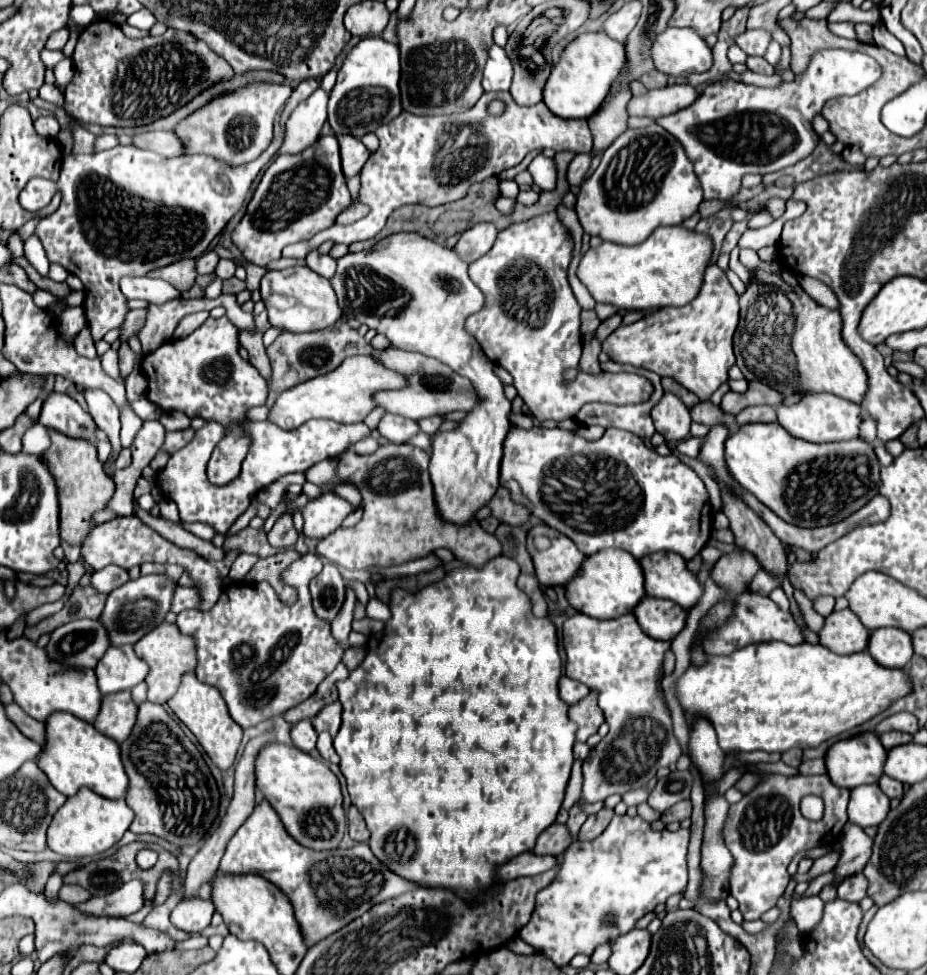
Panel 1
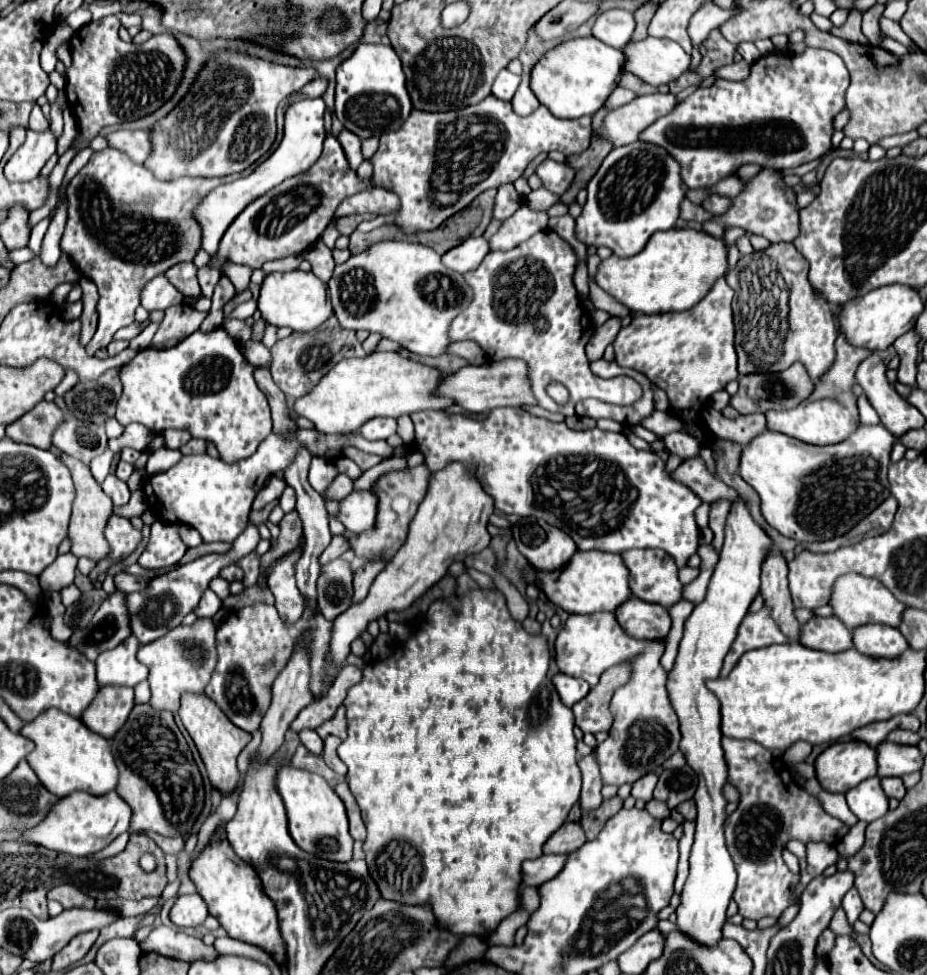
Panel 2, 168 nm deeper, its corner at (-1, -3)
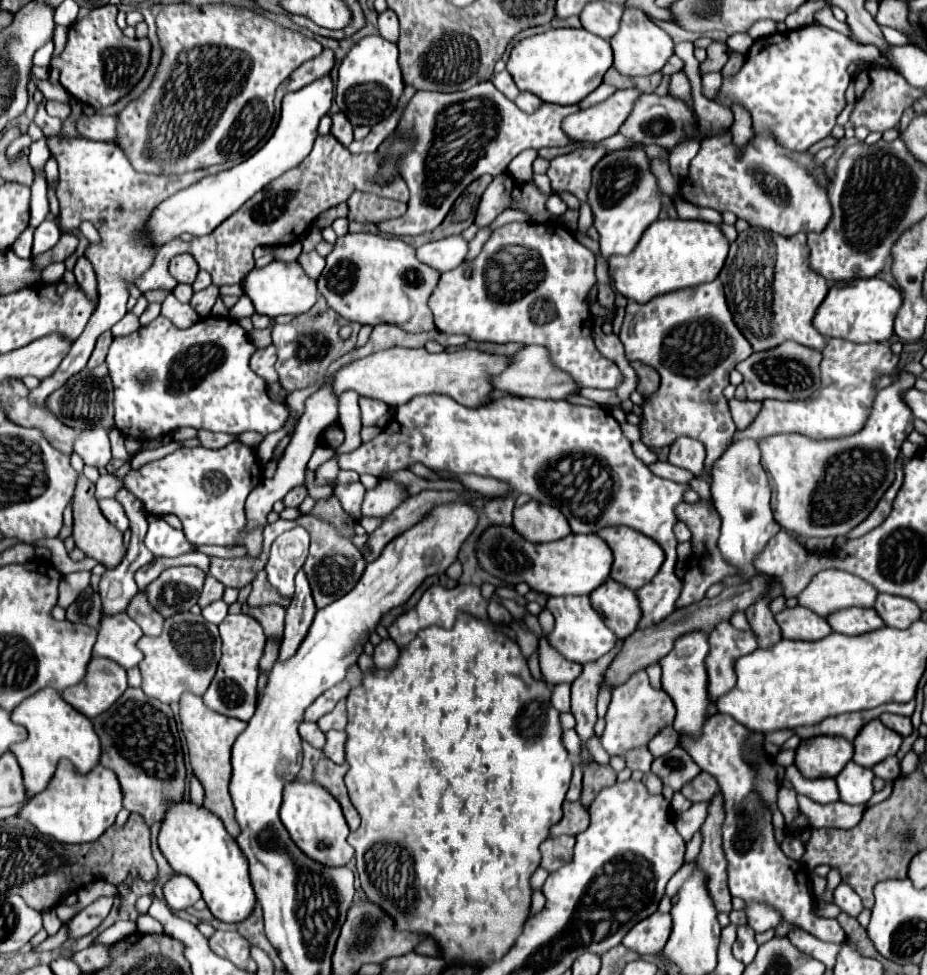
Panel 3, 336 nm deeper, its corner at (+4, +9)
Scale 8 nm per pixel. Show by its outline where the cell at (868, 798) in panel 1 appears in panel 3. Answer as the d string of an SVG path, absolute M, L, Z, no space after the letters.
M851 761L849 765L845 765L845 769L839 773L837 787L839 787L839 795L841 801L849 803L849 805L863 805L873 797L873 771L867 767L857 765L855 761Z

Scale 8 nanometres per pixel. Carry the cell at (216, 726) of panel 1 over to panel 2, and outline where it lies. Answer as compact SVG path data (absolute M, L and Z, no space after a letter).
M194 693L182 695L182 705L180 705L178 715L180 715L186 731L190 733L192 741L196 743L196 749L204 761L212 787L218 789L222 793L222 797L228 797L238 787L238 781L240 781L236 757L250 743L252 735L238 729L236 725L230 725L230 721L226 721L226 715L222 713L222 709L218 709L218 705L214 705L214 701L210 701L210 697L206 697L206 695L194 695Z

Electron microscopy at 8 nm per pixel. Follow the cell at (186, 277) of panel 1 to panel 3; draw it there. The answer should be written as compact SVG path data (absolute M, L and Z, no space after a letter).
M177 255L169 263L169 273L177 279L177 283L193 285L197 271L199 271L199 265L195 263L195 259L191 255Z

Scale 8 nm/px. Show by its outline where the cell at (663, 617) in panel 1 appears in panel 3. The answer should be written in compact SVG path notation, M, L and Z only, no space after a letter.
M605 581L595 593L591 593L591 605L599 609L605 617L605 623L621 637L629 637L641 621L641 605L635 591L617 583Z

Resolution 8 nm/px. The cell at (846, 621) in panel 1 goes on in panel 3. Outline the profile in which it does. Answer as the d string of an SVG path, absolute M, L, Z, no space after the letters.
M799 605L777 613L777 623L779 623L785 639L815 641L815 639L823 639L833 633L827 617L821 617L821 615L813 613L811 609L803 609Z

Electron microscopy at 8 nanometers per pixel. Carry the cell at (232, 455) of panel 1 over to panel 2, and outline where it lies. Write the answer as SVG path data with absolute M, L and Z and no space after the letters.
M222 327L208 333L192 333L182 343L170 349L142 349L130 363L120 367L122 397L118 399L116 421L122 427L130 423L140 423L148 427L154 435L160 435L166 429L186 429L192 437L212 441L222 461L234 463L246 459L272 431L266 395L258 389L252 373L254 369L242 355L240 345Z

